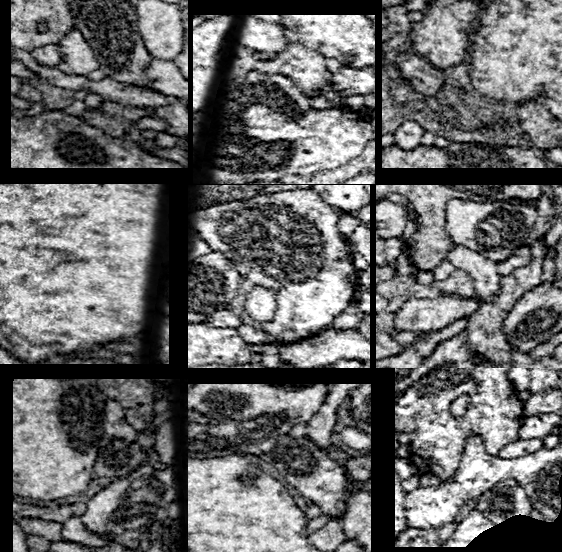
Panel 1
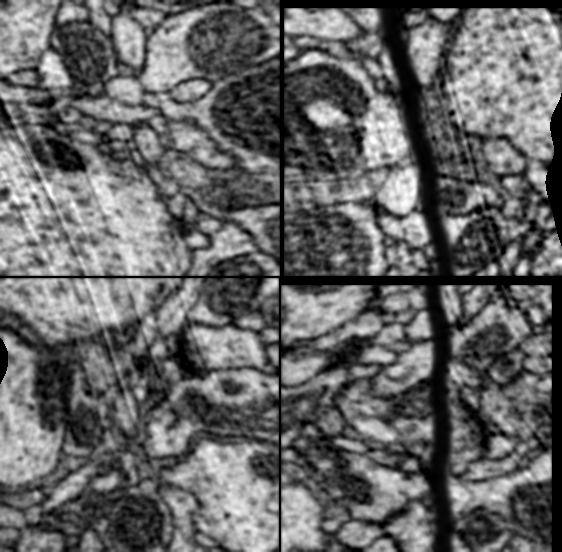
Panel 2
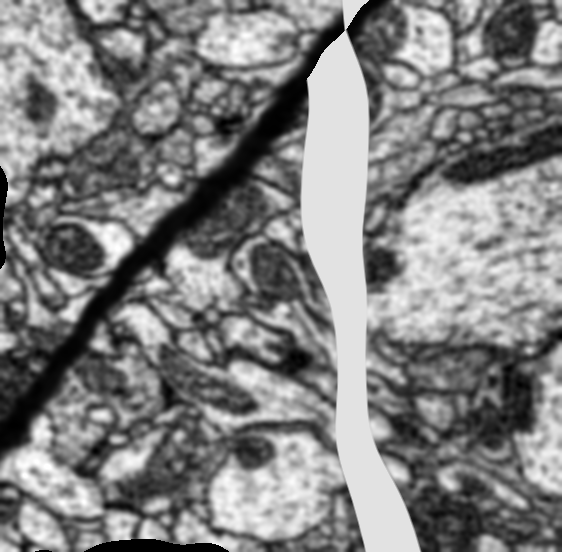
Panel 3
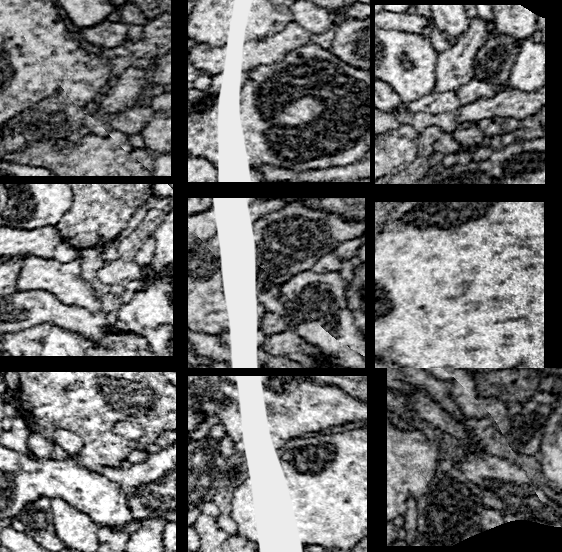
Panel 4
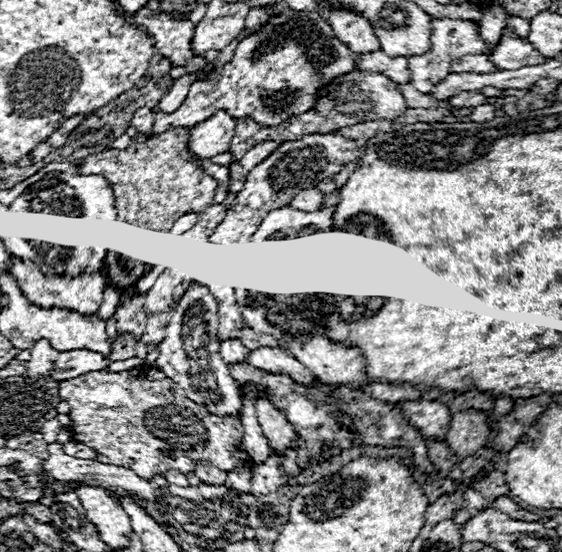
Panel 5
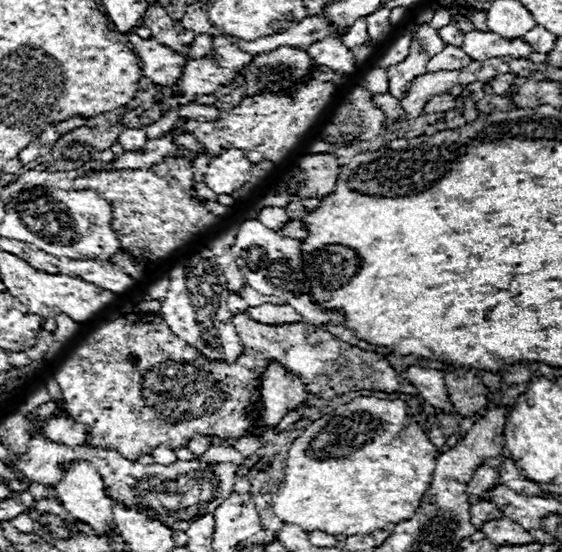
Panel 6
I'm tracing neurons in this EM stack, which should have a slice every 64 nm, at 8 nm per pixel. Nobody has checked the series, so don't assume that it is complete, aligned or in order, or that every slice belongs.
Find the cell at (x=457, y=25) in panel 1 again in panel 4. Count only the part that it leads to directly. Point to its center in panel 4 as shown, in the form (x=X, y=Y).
(x=111, y=34)

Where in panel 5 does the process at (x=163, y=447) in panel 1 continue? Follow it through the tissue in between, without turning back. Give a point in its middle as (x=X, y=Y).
(x=465, y=431)

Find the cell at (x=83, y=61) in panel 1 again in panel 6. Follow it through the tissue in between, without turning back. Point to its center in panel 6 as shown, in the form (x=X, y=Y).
(x=507, y=18)

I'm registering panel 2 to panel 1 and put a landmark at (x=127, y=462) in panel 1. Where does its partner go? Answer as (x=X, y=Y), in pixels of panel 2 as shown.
(x=93, y=443)

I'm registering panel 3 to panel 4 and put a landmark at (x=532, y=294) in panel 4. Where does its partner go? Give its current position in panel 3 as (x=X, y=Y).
(x=545, y=248)

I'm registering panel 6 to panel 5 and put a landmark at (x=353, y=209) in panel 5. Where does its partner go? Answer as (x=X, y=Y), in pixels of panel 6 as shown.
(x=330, y=238)

